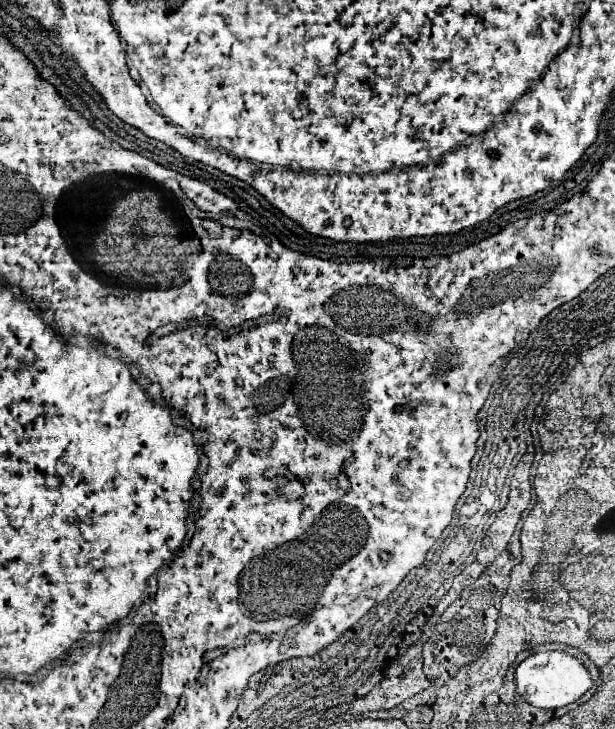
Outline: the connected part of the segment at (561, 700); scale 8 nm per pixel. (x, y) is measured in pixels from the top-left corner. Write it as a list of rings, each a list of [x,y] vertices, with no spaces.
[[[563,650],[555,652],[537,652],[527,656],[515,670],[515,680],[517,680],[517,694],[521,694],[529,704],[537,708],[563,708],[567,704],[577,702],[593,684],[591,674],[583,666],[583,662]]]

